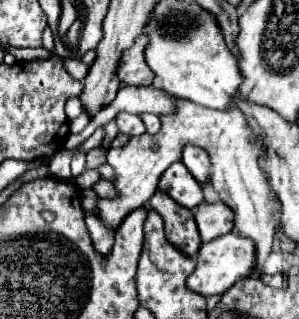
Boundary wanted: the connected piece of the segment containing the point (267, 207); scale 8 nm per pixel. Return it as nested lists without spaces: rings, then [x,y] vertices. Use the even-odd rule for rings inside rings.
[[[178,98],[178,108],[170,116],[160,116],[162,128],[158,134],[142,134],[134,136],[124,148],[112,148],[108,152],[108,164],[114,168],[114,198],[98,198],[96,202],[96,214],[104,220],[104,226],[108,226],[112,232],[118,230],[122,224],[122,218],[130,214],[132,210],[148,204],[150,196],[158,188],[158,178],[164,174],[164,170],[178,162],[182,158],[182,148],[190,142],[200,148],[204,148],[212,158],[212,186],[220,194],[220,200],[228,204],[236,214],[234,232],[246,238],[252,238],[256,242],[256,262],[258,268],[266,262],[274,238],[274,226],[278,222],[278,202],[274,194],[270,192],[270,184],[266,180],[266,174],[258,166],[258,158],[264,150],[262,144],[254,144],[254,134],[250,132],[244,114],[238,108],[232,108],[230,112],[210,110],[196,106],[188,100]]]

